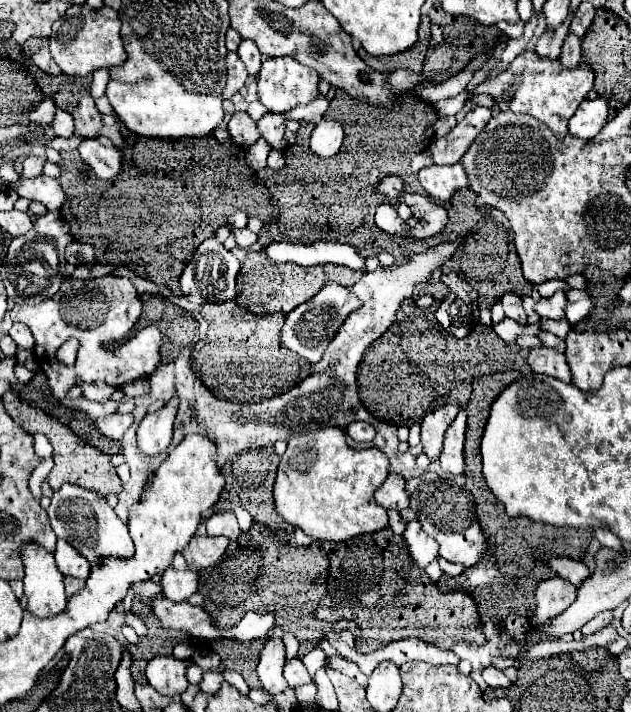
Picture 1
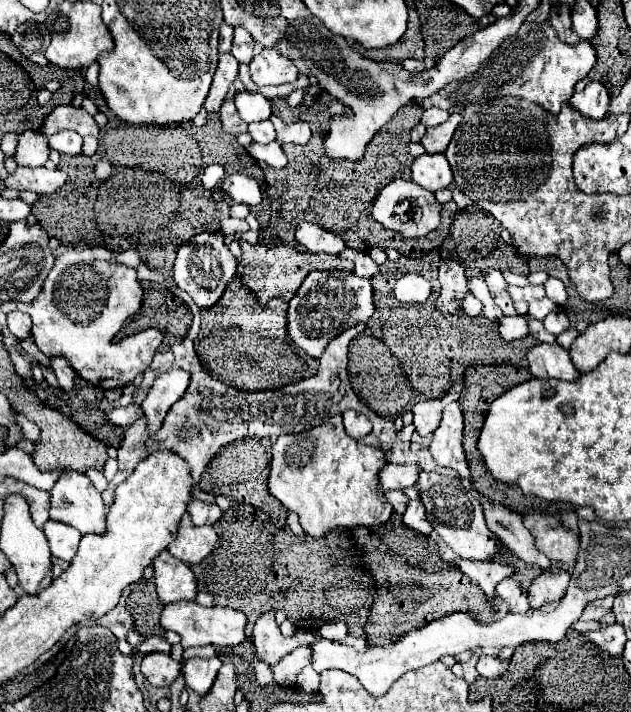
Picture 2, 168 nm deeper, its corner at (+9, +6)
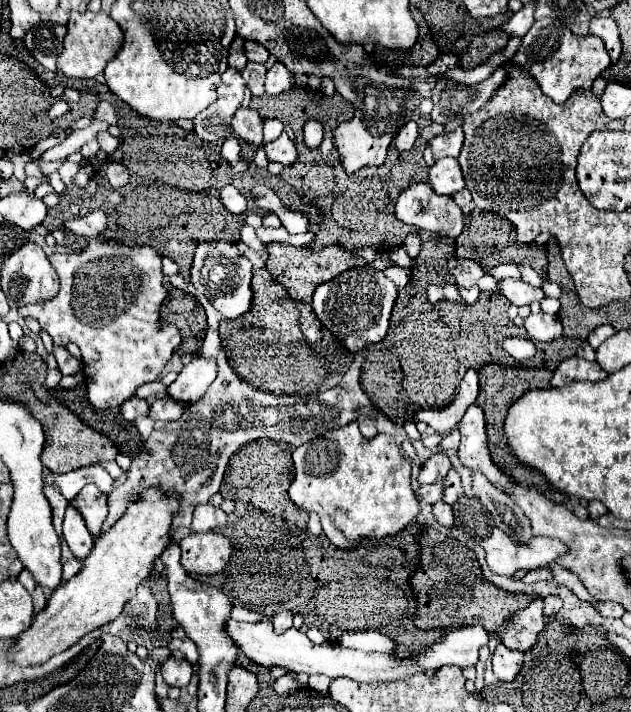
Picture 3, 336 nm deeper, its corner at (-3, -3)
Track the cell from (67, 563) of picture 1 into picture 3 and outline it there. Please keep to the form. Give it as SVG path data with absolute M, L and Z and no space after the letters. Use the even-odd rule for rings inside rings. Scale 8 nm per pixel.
M68 505L68 509L66 509L66 517L62 523L62 539L70 547L72 555L80 561L84 561L88 557L88 553L92 551L92 545L94 545L94 539L86 529L84 519L72 505Z

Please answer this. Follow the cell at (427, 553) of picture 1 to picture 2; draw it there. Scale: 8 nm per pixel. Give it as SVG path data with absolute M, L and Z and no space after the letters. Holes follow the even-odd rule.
M410 500L406 512L402 514L404 518L404 524L416 532L422 532L422 534L430 534L432 532L432 524L428 522L426 518L426 510L424 510L424 504L420 500Z

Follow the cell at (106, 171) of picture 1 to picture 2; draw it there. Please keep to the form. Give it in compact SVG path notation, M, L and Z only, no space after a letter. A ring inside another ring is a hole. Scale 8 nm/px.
M62 130L62 132L50 134L48 136L48 144L54 150L64 152L64 154L70 154L70 156L82 154L82 136L76 134L76 132L72 132L72 130Z

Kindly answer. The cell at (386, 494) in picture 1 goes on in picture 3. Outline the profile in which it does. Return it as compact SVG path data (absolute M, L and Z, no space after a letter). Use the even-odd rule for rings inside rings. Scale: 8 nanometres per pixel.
M436 453L436 455L432 455L426 463L424 463L424 467L422 467L422 471L420 471L420 475L418 475L418 485L430 485L430 483L436 483L436 481L440 481L440 479L444 479L446 475L448 475L448 471L450 471L450 461L448 461L448 457L444 455L444 453Z

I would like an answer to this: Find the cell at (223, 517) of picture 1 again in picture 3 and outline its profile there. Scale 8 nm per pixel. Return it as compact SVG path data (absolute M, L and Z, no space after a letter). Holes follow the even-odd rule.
M198 505L194 509L194 519L192 519L192 531L194 533L204 533L204 531L214 531L226 525L226 513L220 507L212 505Z

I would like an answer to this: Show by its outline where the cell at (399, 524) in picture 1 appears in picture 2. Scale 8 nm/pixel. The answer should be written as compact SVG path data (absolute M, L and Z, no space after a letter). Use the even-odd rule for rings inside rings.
M390 490L390 492L386 492L386 498L394 506L394 512L398 512L398 514L402 514L408 506L408 496L404 494L404 490Z

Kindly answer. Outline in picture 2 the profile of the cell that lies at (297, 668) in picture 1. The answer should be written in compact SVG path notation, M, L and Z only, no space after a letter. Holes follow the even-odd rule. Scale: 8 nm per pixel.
M312 666L302 668L298 674L298 686L306 692L318 692L318 672Z

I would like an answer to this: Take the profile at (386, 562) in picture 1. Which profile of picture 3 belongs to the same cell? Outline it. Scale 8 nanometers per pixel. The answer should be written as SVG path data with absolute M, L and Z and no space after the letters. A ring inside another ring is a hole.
M420 525L420 573L416 573L416 577L408 573L408 583L412 585L412 595L418 603L416 637L420 631L442 631L462 625L484 625L486 631L496 631L516 611L530 605L530 597L510 595L488 583L476 555L464 543L456 541L452 533L448 535L446 529L438 531L426 525Z

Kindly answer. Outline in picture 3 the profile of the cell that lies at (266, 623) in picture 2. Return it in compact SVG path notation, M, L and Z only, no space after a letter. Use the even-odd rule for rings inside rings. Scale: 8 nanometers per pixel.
M290 611L278 613L276 617L272 617L272 623L274 623L274 631L280 635L280 633L284 633L286 629L292 627L292 613L290 613Z

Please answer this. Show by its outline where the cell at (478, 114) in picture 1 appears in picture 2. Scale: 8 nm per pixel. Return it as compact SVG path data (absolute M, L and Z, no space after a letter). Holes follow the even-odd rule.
M450 114L450 118L434 128L428 128L424 138L422 138L422 146L426 148L428 154L436 154L436 152L444 152L452 140L452 134L456 130L456 126L460 124L460 114Z

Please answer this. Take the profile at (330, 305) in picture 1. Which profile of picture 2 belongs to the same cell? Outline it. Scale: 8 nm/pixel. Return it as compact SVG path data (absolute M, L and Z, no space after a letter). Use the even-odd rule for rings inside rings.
M346 270L310 272L288 308L288 334L296 346L318 358L326 346L344 330L368 320L374 314L372 282Z

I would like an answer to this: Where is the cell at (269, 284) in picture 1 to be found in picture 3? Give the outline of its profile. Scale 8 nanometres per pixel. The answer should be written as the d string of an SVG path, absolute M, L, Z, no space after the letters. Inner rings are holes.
M282 243L268 245L268 261L266 261L268 273L272 273L272 277L290 293L292 299L304 301L304 303L312 301L312 293L320 283L326 283L348 269L364 267L364 265L366 265L366 261L362 257L354 257L338 247L324 247L322 251L314 253L308 249L296 249L296 247L288 247Z

